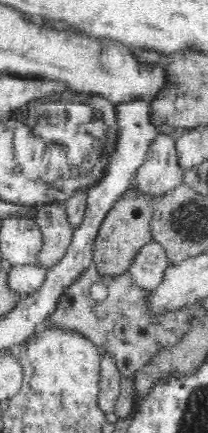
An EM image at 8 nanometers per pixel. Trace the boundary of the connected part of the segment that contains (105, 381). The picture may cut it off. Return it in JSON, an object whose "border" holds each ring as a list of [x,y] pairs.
{"border":[[[108,354],[102,355],[101,366],[101,382],[97,405],[101,413],[106,415],[115,412],[116,402],[123,382],[111,356]]]}

